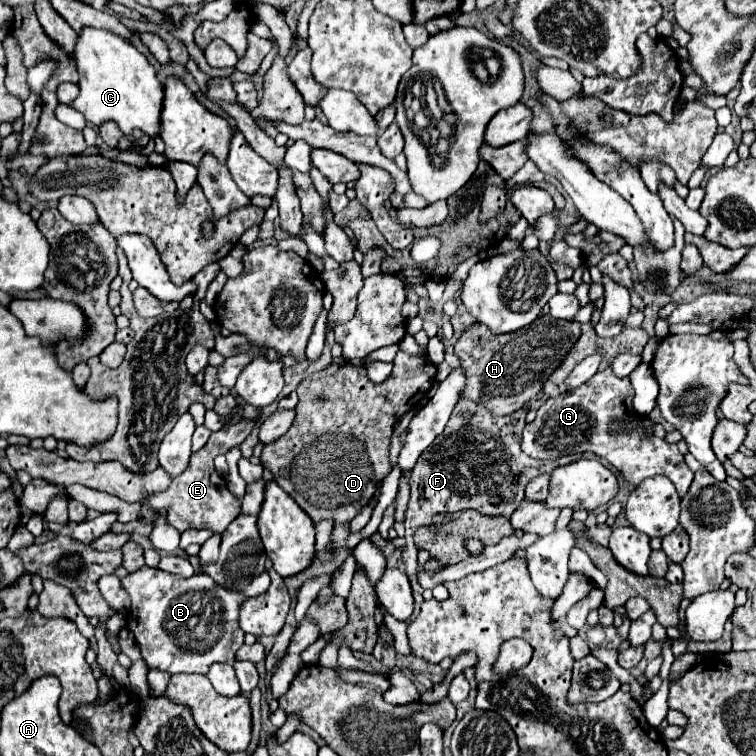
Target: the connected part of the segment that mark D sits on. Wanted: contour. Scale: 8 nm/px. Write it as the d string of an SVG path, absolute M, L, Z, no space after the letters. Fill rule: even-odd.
M398 351L394 369L384 383L372 383L362 367L356 369L348 369L348 365L328 365L324 371L306 377L296 389L300 401L290 431L274 443L264 445L260 455L262 465L274 473L276 483L310 515L314 523L320 519L336 519L336 525L352 521L362 507L370 503L376 483L390 473L388 449L396 421L410 409L418 407L438 373L428 355L408 355L404 351Z

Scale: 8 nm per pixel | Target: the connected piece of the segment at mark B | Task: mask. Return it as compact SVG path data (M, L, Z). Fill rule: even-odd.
M142 567L140 571L124 577L122 585L132 597L128 627L132 629L148 667L168 671L172 675L206 675L212 663L234 663L236 651L244 645L244 631L238 627L238 611L244 599L256 597L268 589L270 575L264 571L244 591L228 591L204 573L184 579L160 569Z

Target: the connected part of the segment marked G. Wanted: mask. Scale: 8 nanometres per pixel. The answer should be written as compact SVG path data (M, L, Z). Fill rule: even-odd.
M612 369L598 371L592 379L588 379L588 383L564 395L548 399L538 409L536 419L524 427L522 451L534 459L558 459L562 455L590 451L610 461L620 471L620 475L634 487L652 475L666 475L676 485L678 495L684 497L692 483L694 473L684 463L684 455L678 451L676 445L658 437L646 437L642 429L624 431L618 435L610 433L612 419L622 421L638 419L638 415L632 409L632 397L634 389L628 377L618 379L612 373Z

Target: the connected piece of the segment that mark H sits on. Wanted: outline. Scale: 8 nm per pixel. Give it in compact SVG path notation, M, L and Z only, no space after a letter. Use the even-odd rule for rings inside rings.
M540 315L528 327L520 331L492 335L488 327L476 323L454 345L454 353L462 359L462 367L468 375L464 399L472 399L488 407L496 415L508 415L518 411L528 399L542 391L544 381L560 365L566 351L580 337L580 323L554 321L550 315Z

